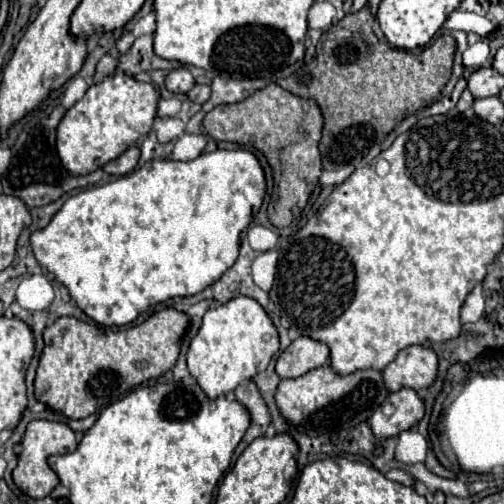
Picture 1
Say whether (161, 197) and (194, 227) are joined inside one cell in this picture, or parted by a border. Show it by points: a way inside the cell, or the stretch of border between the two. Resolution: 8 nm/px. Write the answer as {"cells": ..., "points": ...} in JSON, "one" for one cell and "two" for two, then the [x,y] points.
{"cells":"one","points":[[179,210]]}

